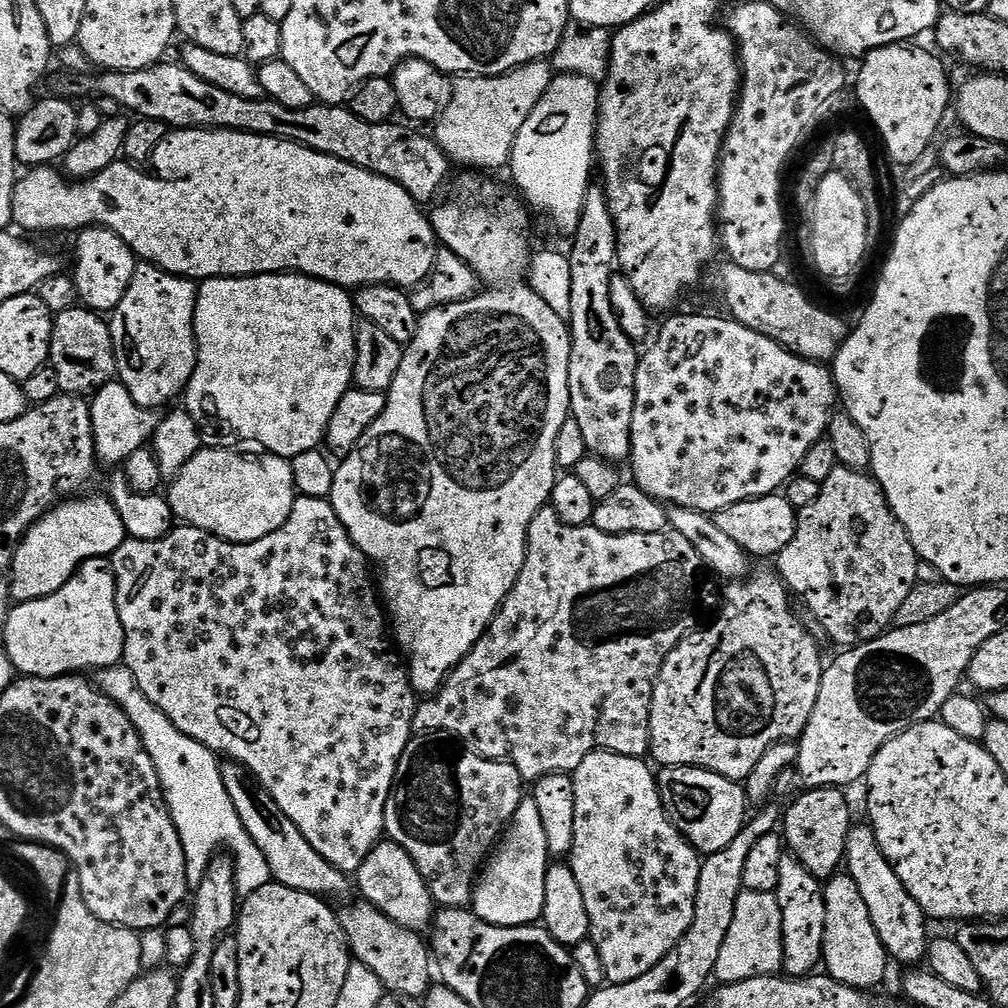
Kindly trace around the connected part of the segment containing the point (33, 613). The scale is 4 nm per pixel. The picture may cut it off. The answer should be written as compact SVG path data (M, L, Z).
M94 557L87 560L56 593L34 601L17 603L8 613L2 640L3 655L10 658L13 669L24 678L41 676L43 680L49 680L55 676L88 674L88 671L91 673L93 670L117 667L124 658L124 631L118 618L116 575L111 559Z

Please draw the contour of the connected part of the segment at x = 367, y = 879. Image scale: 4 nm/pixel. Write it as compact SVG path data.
M384 838L366 854L366 860L354 874L354 884L367 903L373 904L386 918L412 932L423 933L434 918L434 901L418 866L393 840Z

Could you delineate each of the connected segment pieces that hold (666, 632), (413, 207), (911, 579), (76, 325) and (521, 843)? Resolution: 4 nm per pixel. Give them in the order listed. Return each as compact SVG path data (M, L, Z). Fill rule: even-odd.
M550 506L540 508L538 514L534 514L534 518L528 527L528 549L526 550L526 558L522 566L522 574L518 574L518 582L514 582L510 594L504 600L504 605L500 607L494 619L488 623L488 629L482 634L482 638L478 638L478 642L472 647L472 652L466 654L466 658L462 662L458 662L458 666L445 677L444 684L441 685L433 695L427 697L423 702L417 703L416 713L412 719L413 733L447 734L449 737L459 738L461 741L466 742L467 747L471 749L471 751L479 754L479 756L485 756L488 760L507 760L509 764L514 765L518 770L518 774L526 782L541 780L555 772L574 773L578 770L578 766L582 766L582 762L591 752L617 752L623 756L647 757L650 752L648 746L648 739L650 738L648 723L650 722L650 706L652 705L652 695L654 694L656 679L668 655L676 649L677 644L679 644L689 632L697 627L696 583L700 580L700 572L702 573L702 565L700 563L698 550L694 550L694 546L690 546L690 542L686 542L686 538L682 538L682 534L671 530L665 530L658 534L602 534L602 530L593 528L591 524L570 526L566 522L562 522L562 518L558 518L558 514Z
M181 128L179 130L169 131L168 135L164 137L164 141L158 146L158 150L154 150L152 159L150 161L151 167L156 168L172 168L172 176L147 176L144 173L145 169L140 166L133 166L127 162L117 162L106 166L106 170L102 170L96 176L89 176L86 180L76 180L73 182L63 171L57 170L52 166L36 166L28 172L19 177L16 181L16 189L12 195L12 224L15 227L25 228L28 232L72 232L71 234L79 233L85 228L109 228L114 234L118 234L118 238L122 238L122 242L126 242L126 246L132 248L132 253L136 255L141 261L155 264L156 267L163 270L163 272L169 272L175 276L183 276L193 282L203 282L206 280L212 280L216 276L269 276L272 272L291 272L293 274L299 274L302 276L312 276L316 280L325 280L328 284L336 284L338 287L345 290L355 290L357 288L363 288L366 284L394 284L397 288L403 288L405 290L411 290L418 284L423 284L428 279L428 275L432 273L432 267L434 266L434 258L436 257L436 250L438 247L438 241L436 238L436 231L432 229L432 222L429 213L425 211L421 205L416 203L416 200L406 190L402 190L402 186L398 182L394 182L390 178L382 178L378 174L374 174L370 170L365 168L359 168L354 166L350 162L345 160L339 160L334 158L330 154L322 154L321 152L315 152L310 150L306 146L301 144L295 144L289 140L279 140L276 136L259 136L253 132L233 132L226 128Z
M837 466L830 478L820 485L820 496L812 505L799 509L794 538L790 546L775 557L774 564L777 564L780 579L804 599L813 618L840 650L856 648L889 631L902 602L910 598L910 590L918 583L916 575L922 569L906 530L896 523L896 516L879 484L867 471L843 466Z
M83 306L55 313L52 321L50 366L58 374L61 393L69 396L93 394L116 376L116 351L109 321Z
M525 798L514 810L514 818L504 829L494 851L489 855L472 894L471 911L477 918L494 926L503 928L527 928L535 925L544 914L544 899L546 898L546 870L550 863L548 847L546 846L546 830L542 826L542 817L538 815L538 806L531 798Z

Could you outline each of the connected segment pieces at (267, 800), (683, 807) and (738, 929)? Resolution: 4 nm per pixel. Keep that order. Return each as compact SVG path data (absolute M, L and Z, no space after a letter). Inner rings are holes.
M225 759L220 766L222 786L226 786L226 794L230 794L230 802L234 802L234 810L238 810L238 818L242 818L242 826L250 838L254 838L254 846L262 850L262 858L270 866L270 874L275 883L286 886L290 890L308 892L312 896L333 898L344 896L353 891L354 884L349 873L338 870L306 842L302 830L282 814L282 806L274 802L272 795L258 782L255 774L237 760Z
M661 767L656 785L672 825L704 856L726 850L727 844L749 819L750 805L743 783L722 778L722 774L714 774L705 768Z
M741 892L738 906L734 906L734 922L730 922L730 930L726 933L726 942L722 942L722 951L718 953L718 962L714 973L721 985L734 982L746 982L746 978L771 976L781 971L784 962L782 950L782 910L778 910L778 898L775 892Z

